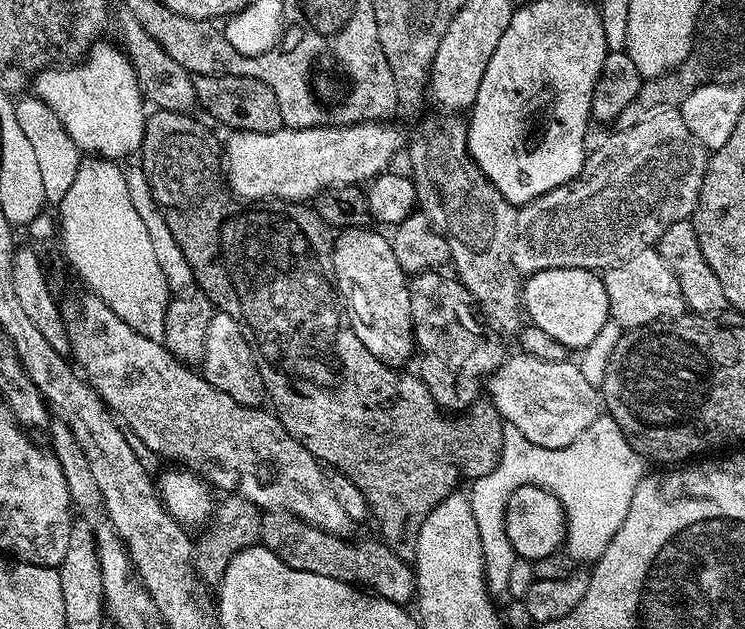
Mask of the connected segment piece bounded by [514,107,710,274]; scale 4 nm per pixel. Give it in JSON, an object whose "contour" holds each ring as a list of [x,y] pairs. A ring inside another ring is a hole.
{"contour":[[[679,107],[674,108],[661,108],[659,112],[653,112],[651,116],[646,117],[642,122],[638,122],[634,126],[629,128],[622,128],[616,131],[613,131],[613,136],[608,136],[596,149],[589,151],[584,158],[584,165],[582,170],[577,174],[575,180],[566,182],[562,186],[558,186],[554,190],[550,190],[546,194],[542,194],[538,198],[534,198],[528,204],[523,205],[518,211],[517,214],[517,224],[516,224],[516,235],[514,241],[514,259],[515,267],[517,273],[520,274],[531,274],[533,272],[541,272],[542,270],[558,270],[559,268],[591,268],[593,270],[607,270],[612,267],[614,264],[620,263],[620,261],[630,258],[635,252],[641,252],[643,248],[651,248],[662,238],[662,234],[666,229],[671,226],[674,222],[682,222],[683,220],[689,219],[691,217],[692,211],[696,208],[696,203],[700,200],[700,191],[702,190],[702,178],[706,174],[708,169],[708,158],[710,155],[709,149],[706,149],[702,146],[702,142],[698,142],[698,138],[694,138],[694,134],[690,134],[689,128],[686,127],[686,122],[682,122],[682,114],[680,113]]]}

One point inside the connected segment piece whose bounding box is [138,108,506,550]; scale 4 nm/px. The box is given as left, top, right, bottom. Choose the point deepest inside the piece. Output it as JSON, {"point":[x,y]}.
{"point":[263,262]}

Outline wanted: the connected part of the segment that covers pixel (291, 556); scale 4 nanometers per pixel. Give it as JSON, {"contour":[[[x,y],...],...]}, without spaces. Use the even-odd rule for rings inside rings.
{"contour":[[[283,510],[273,511],[268,517],[262,524],[263,547],[269,548],[294,570],[306,570],[310,574],[322,574],[326,578],[345,580],[353,586],[363,586],[395,604],[407,605],[415,597],[416,573],[413,565],[403,564],[396,557],[399,555],[385,545],[347,544],[339,535],[324,532]]]}

